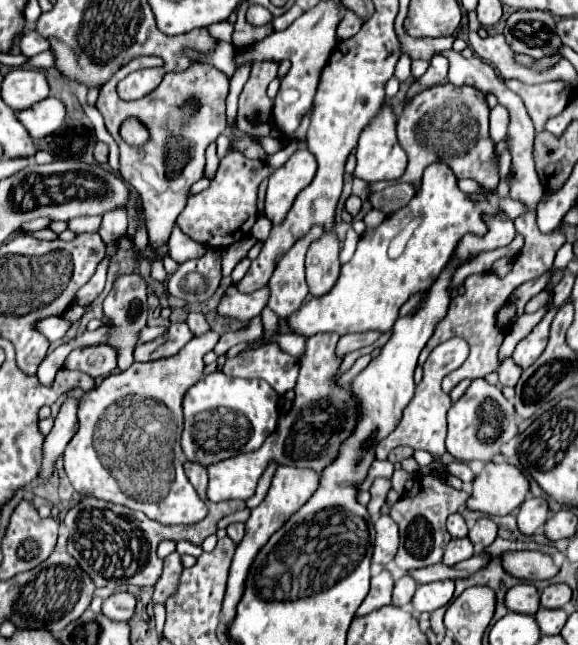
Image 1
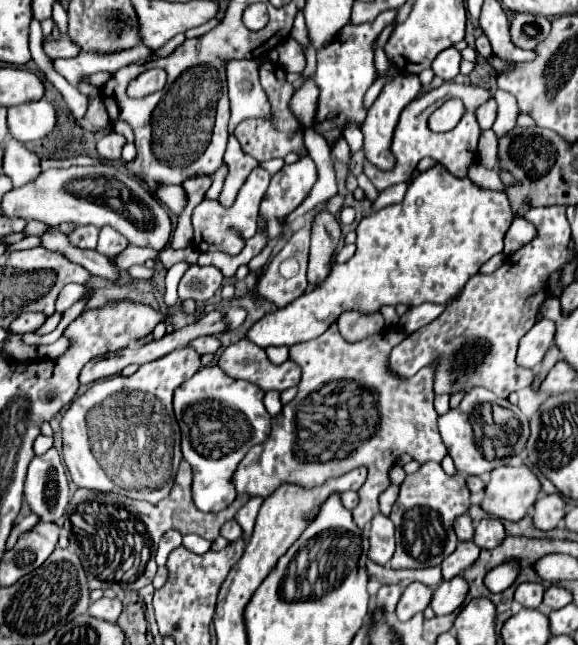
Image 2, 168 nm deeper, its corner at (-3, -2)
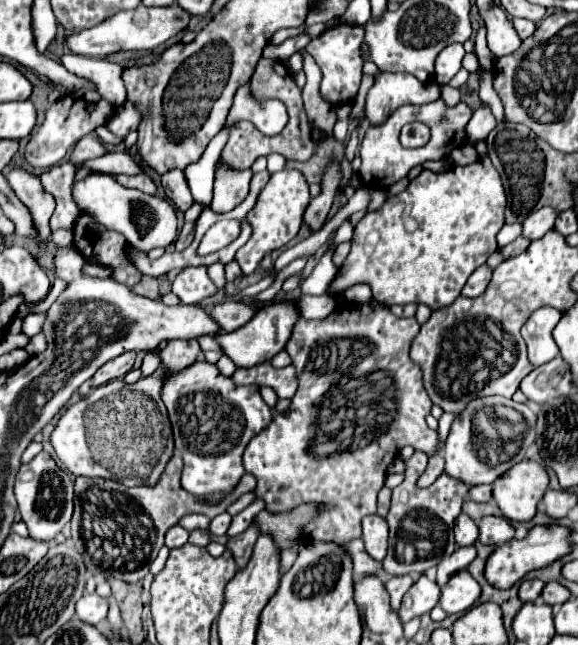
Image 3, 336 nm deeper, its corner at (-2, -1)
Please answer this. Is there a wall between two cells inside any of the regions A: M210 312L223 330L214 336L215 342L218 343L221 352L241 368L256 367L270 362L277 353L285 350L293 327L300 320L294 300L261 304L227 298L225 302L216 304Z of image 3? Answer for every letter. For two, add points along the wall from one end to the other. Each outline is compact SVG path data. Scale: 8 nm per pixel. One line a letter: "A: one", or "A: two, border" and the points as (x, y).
A: two, border (261, 304), (253, 315), (238, 329), (223, 332)

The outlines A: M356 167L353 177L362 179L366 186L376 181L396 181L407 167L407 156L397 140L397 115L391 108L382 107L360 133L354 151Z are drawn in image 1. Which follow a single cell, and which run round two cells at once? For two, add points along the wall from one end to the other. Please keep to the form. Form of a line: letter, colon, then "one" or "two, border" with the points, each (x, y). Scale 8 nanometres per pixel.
A: one

